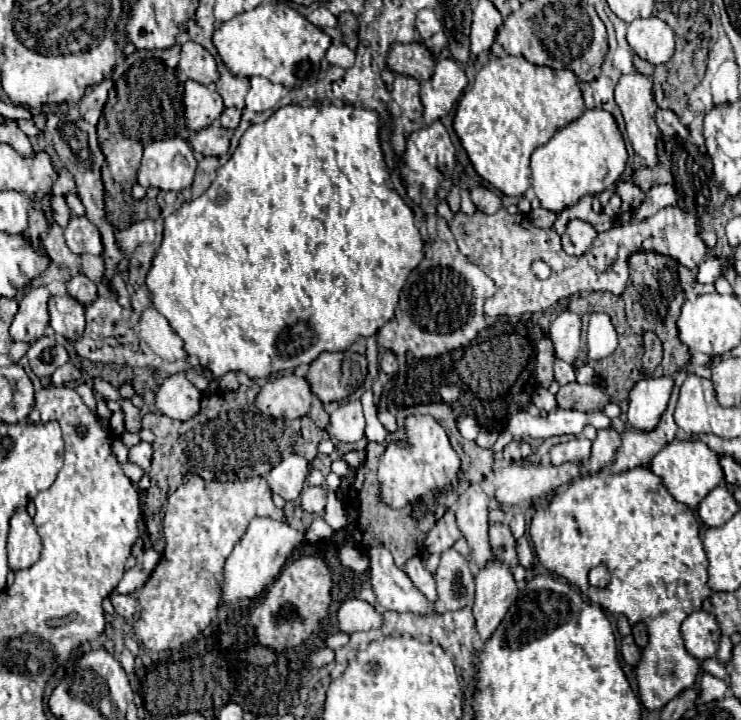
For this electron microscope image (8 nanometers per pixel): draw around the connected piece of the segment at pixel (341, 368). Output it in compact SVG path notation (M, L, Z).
M325 352L311 362L305 376L311 392L323 402L343 400L353 392L353 358L349 352Z

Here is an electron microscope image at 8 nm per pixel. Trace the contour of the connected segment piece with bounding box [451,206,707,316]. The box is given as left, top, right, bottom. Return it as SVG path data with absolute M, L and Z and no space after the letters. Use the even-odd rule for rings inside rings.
M667 206L645 220L613 226L607 232L599 232L589 252L583 256L565 254L561 248L559 234L553 228L549 230L535 228L527 216L521 214L513 216L505 208L501 208L493 216L483 214L479 210L473 216L455 212L451 232L457 240L459 250L465 256L469 256L471 262L477 264L497 284L495 296L489 298L489 302L485 302L487 316L543 312L557 304L561 298L569 298L585 290L609 290L619 296L629 280L629 266L625 260L629 258L629 254L637 250L669 254L671 258L677 258L683 266L691 270L697 268L707 254L707 246L699 236L697 216L679 206ZM537 258L549 264L551 268L551 276L545 280L539 280L531 272L531 262L535 262Z

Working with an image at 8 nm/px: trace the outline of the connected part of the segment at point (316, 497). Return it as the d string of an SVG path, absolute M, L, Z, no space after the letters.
M307 486L301 492L301 506L303 510L321 516L325 512L325 504L327 504L327 492L321 486Z

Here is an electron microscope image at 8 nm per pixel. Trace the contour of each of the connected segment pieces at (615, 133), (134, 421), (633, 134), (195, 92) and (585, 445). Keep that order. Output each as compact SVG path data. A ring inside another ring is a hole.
M589 108L585 110L577 120L573 120L571 124L567 124L565 128L557 130L555 136L539 146L533 156L531 156L531 170L533 170L533 188L537 198L541 200L541 206L551 210L551 212L561 212L563 208L573 206L581 196L585 194L601 194L607 188L615 188L619 176L625 170L627 164L627 148L625 148L625 140L623 134L617 126L617 120L611 112L607 110L599 110L599 108Z
M121 398L119 404L121 404L121 410L123 410L123 414L125 414L125 428L127 428L129 432L137 432L137 430L141 428L139 408L135 408L135 406L131 404L131 400L125 400L125 398Z
M631 72L631 74L623 74L615 86L615 102L619 104L623 118L625 118L625 130L627 130L627 138L635 150L635 154L639 154L643 158L643 166L655 166L657 164L657 136L655 132L659 132L657 124L655 124L655 110L657 104L653 100L653 78L639 74L639 72Z
M189 80L185 84L185 118L189 130L197 132L201 128L207 128L213 120L217 120L223 112L223 100L217 92L209 90L207 86Z
M575 436L569 442L551 448L549 454L555 466L565 462L587 462L591 456L591 440L587 440L585 436Z

